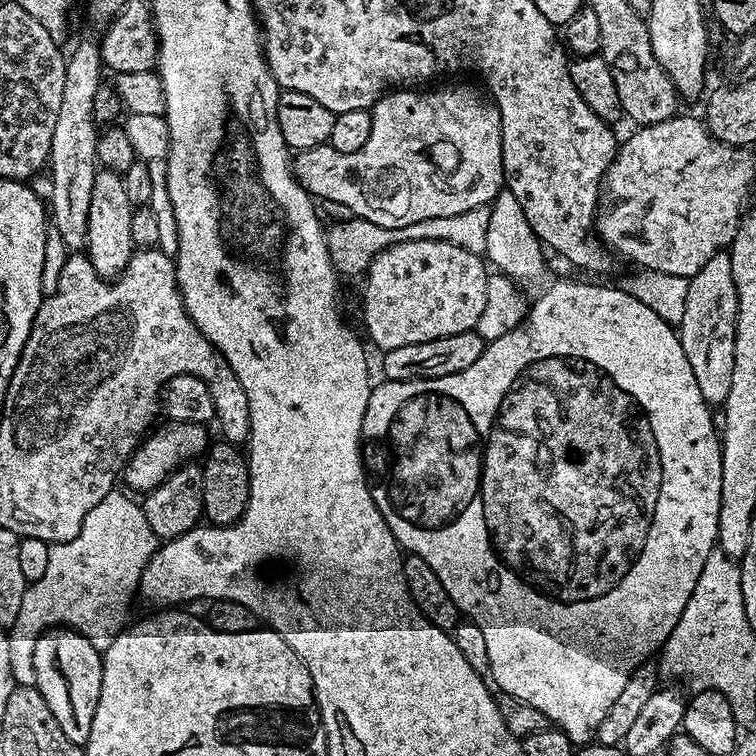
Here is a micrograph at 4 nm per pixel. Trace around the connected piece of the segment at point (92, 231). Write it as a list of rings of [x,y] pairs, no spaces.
[[[107,170],[97,171],[90,195],[86,255],[99,276],[115,278],[124,271],[134,251],[130,224],[134,207],[126,198],[123,175]]]

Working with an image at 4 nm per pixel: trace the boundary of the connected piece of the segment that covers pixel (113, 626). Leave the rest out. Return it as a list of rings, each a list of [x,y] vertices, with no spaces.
[[[114,490],[110,494],[106,494],[106,498],[102,498],[102,502],[98,502],[98,506],[94,506],[94,510],[90,510],[90,514],[86,514],[86,518],[82,522],[80,532],[73,540],[65,544],[54,544],[50,547],[50,563],[46,565],[46,574],[42,574],[42,578],[38,578],[38,582],[28,584],[22,594],[22,607],[18,609],[18,618],[12,624],[11,628],[7,629],[8,645],[10,646],[10,674],[12,675],[13,685],[30,688],[35,685],[36,675],[34,674],[34,654],[32,648],[36,644],[36,639],[43,632],[47,632],[49,628],[57,626],[67,626],[73,632],[81,632],[98,649],[105,649],[110,646],[110,642],[114,642],[114,638],[118,633],[123,632],[126,627],[126,621],[129,619],[128,611],[131,610],[132,595],[137,595],[140,579],[142,578],[142,570],[146,570],[146,562],[150,562],[150,558],[157,550],[158,538],[154,534],[154,530],[150,530],[150,522],[146,522],[146,514],[143,507],[139,503],[136,504],[131,500],[133,497],[127,491]]]

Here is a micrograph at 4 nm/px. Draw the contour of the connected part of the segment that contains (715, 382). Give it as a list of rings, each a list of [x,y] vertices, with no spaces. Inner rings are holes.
[[[721,250],[689,279],[686,310],[682,310],[682,322],[678,326],[686,362],[690,362],[690,370],[694,370],[694,382],[698,382],[698,390],[702,390],[702,398],[710,406],[723,405],[724,399],[730,394],[737,314],[738,294],[732,261],[727,251]]]

